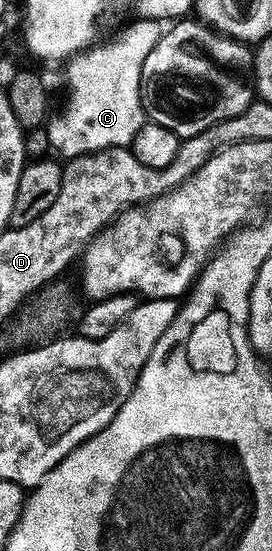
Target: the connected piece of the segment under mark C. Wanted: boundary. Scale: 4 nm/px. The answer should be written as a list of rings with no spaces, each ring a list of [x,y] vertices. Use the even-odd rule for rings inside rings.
[[[167,18],[143,19],[120,40],[100,48],[89,48],[67,63],[69,102],[64,106],[64,115],[52,118],[46,126],[49,147],[57,150],[55,153],[61,159],[77,158],[115,146],[131,147],[138,128],[146,121],[140,99],[142,64],[146,64],[146,56],[150,56],[154,44],[158,44],[169,25]]]

